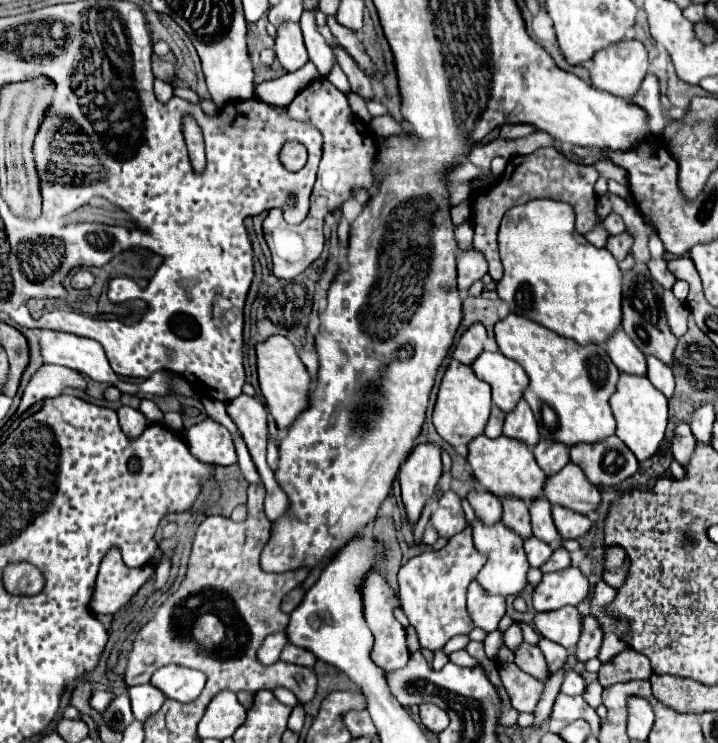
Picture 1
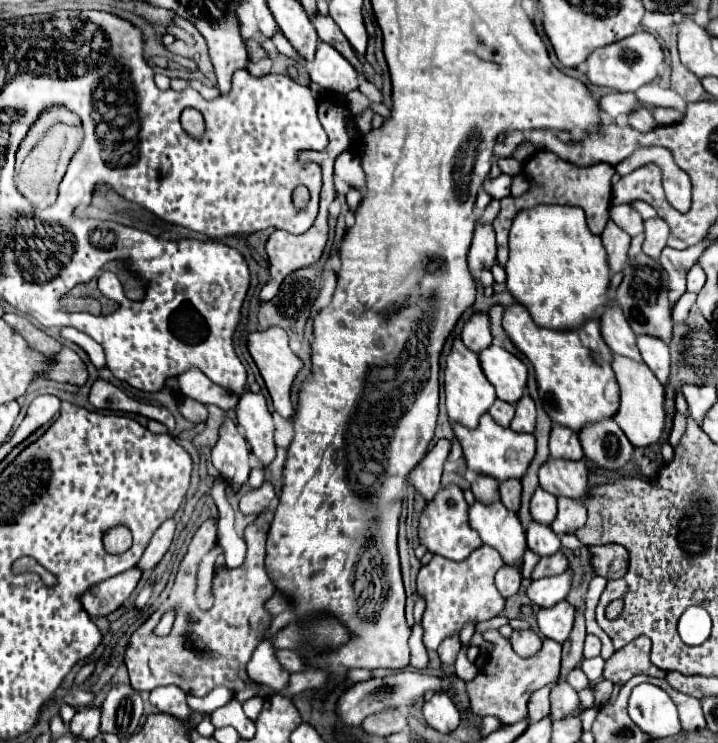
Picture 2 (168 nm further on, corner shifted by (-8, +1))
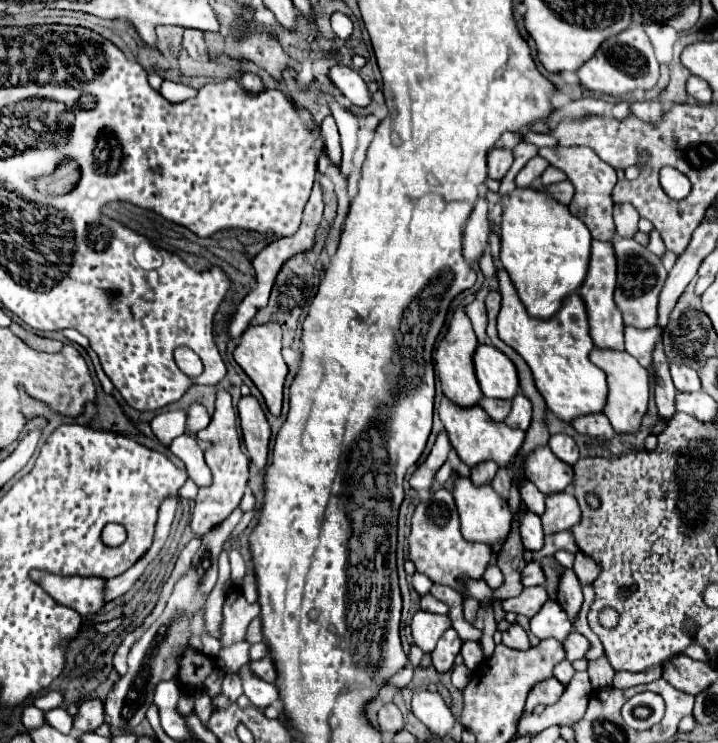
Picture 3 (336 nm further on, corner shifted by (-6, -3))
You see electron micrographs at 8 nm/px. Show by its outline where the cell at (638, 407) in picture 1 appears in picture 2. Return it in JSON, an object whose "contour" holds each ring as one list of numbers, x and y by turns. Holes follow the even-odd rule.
{"contour":[[614,355,612,369,620,385,620,409,614,415,614,421,626,433,634,447,648,447,656,443,664,429,664,387,652,375,652,369,642,361,632,361,628,357]]}

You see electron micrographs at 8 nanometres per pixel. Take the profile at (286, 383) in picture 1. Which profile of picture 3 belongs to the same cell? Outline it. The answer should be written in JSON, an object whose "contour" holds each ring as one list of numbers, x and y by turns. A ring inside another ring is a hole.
{"contour":[[264,323,256,327,248,327,238,341,238,347,234,349,236,363,248,373,248,377,254,381,254,385,264,395,264,401,268,405,268,411,272,415,280,415,282,409,282,389,288,375,288,365,282,359,282,329,278,323]]}

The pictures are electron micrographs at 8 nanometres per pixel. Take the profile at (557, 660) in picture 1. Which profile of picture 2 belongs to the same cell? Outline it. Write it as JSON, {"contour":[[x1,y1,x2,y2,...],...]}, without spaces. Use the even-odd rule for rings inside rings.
{"contour":[[488,629,482,633,482,637,486,641,490,641,494,645,486,665,478,671,478,675,466,683,466,693,470,699,470,711,476,717,484,717,484,715,492,715,498,717,502,725,512,725,524,717,528,717,528,699,530,695,544,687,550,685,554,681,558,681,560,675,560,661,562,661,562,645,552,641,552,639,544,639,540,651,528,659,520,659,520,655,514,653,514,649,510,647,510,641,504,639,500,635,498,629]]}

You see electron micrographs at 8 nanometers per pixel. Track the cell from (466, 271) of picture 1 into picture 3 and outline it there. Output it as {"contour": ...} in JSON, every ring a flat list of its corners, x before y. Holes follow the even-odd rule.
{"contour":[[484,197,476,201,476,207,464,227,464,259,468,263,478,261,486,247,490,237,490,221,488,221,488,203]]}

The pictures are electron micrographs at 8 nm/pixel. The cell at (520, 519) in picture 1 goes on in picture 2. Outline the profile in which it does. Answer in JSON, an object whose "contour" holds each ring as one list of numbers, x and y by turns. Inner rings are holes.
{"contour":[[510,479,508,483,500,483,500,501,512,511,520,509,520,493,522,493,522,485,518,479]]}

